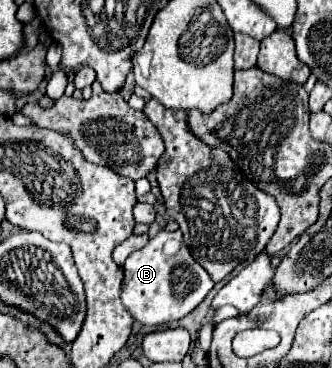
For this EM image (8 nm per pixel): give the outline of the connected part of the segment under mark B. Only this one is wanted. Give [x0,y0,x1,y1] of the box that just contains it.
[121,230,215,326]

